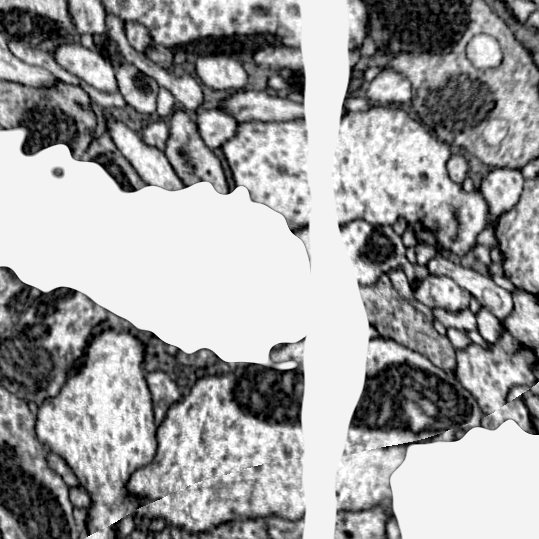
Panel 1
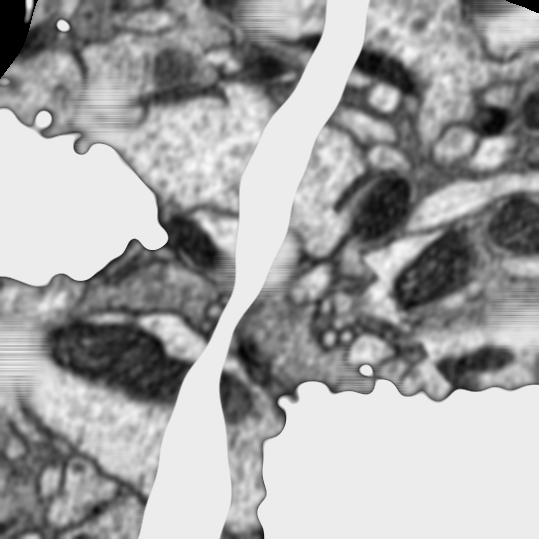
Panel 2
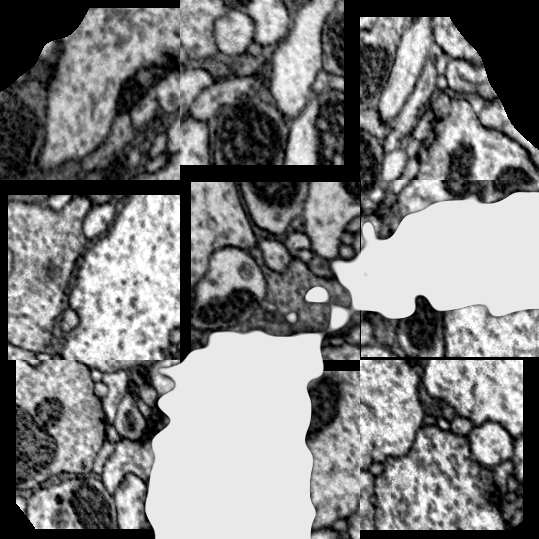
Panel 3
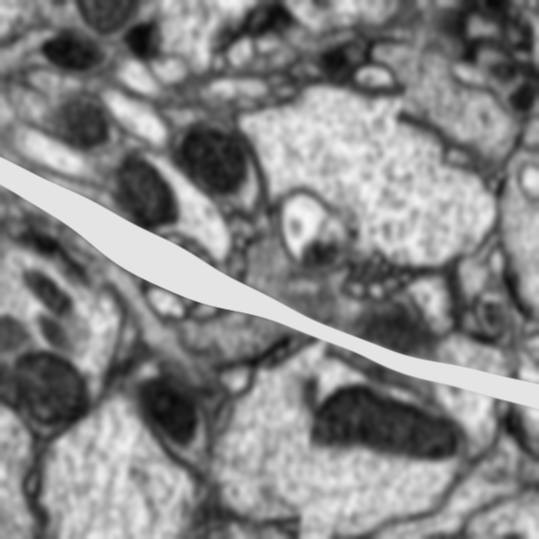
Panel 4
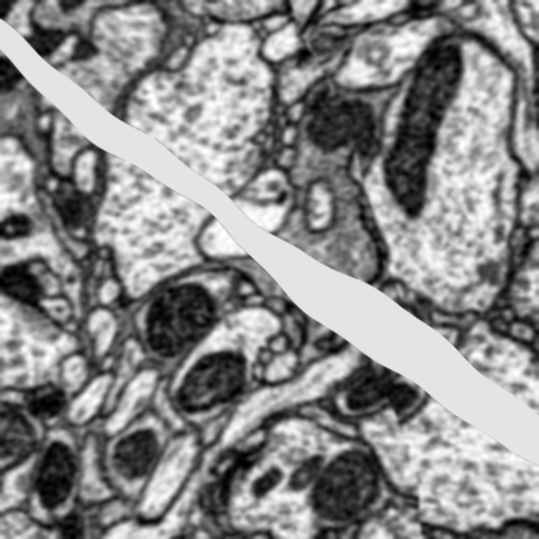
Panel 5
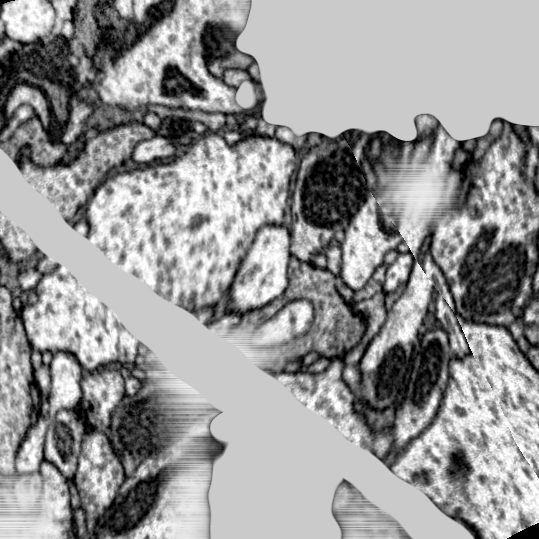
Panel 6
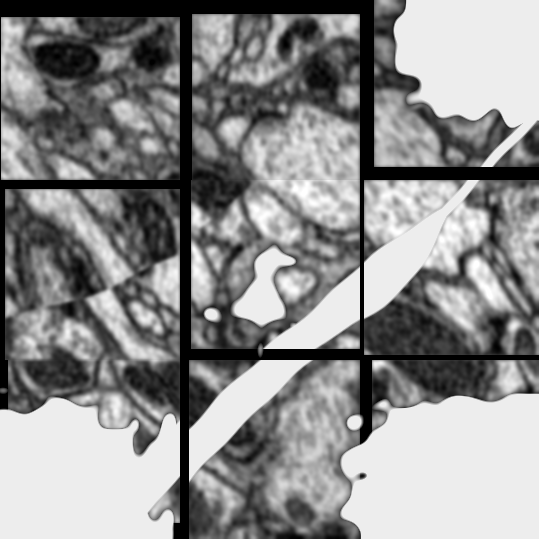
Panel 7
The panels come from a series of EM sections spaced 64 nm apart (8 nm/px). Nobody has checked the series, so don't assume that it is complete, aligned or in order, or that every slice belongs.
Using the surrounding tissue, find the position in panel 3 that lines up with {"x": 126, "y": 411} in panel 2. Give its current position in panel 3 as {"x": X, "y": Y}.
{"x": 334, "y": 451}

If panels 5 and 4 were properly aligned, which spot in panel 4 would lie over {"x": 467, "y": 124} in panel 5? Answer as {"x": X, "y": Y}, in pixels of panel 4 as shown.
{"x": 397, "y": 474}

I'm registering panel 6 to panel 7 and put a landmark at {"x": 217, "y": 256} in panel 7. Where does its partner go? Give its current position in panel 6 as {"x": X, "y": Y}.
{"x": 330, "y": 261}

